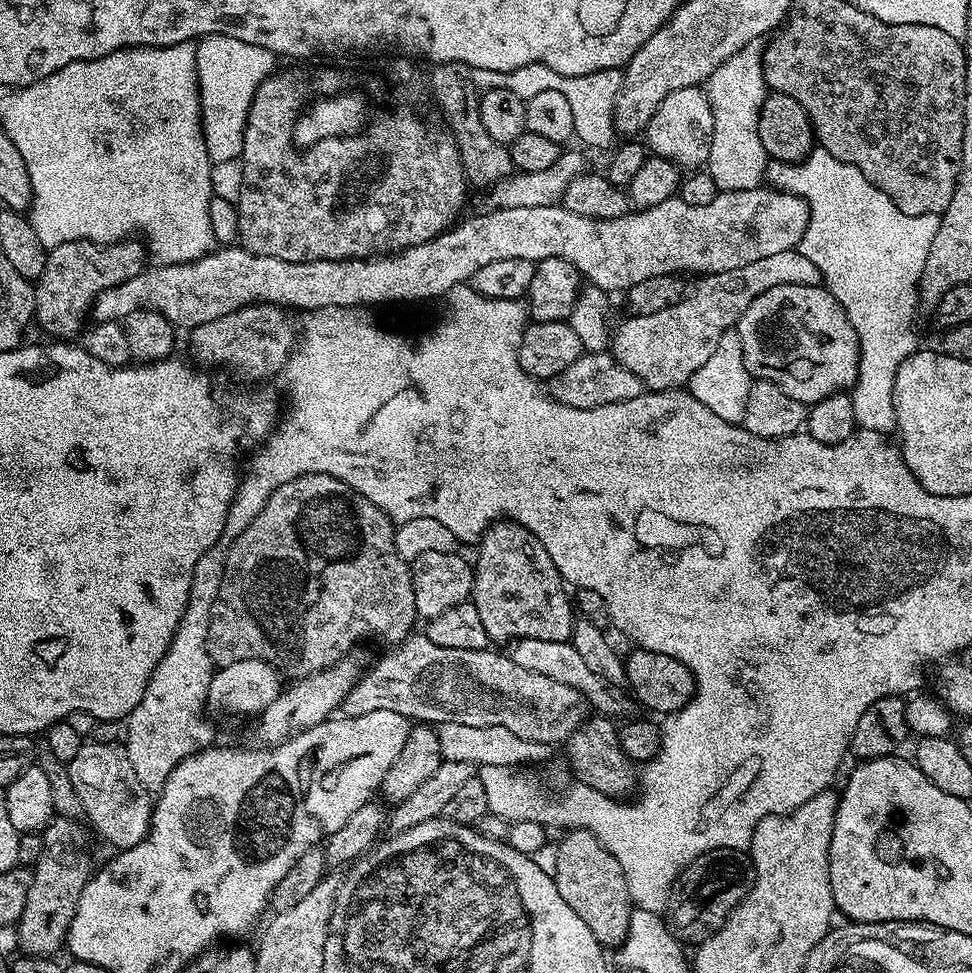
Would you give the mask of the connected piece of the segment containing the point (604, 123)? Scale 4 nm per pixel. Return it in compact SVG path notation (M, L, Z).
M531 64L522 66L513 72L470 68L467 69L466 75L472 81L472 87L477 90L489 88L510 90L525 101L534 98L534 94L542 94L542 90L558 90L558 94L564 95L566 102L570 102L570 110L574 114L575 139L577 141L580 139L582 143L589 144L592 148L609 147L608 149L611 149L613 147L612 111L616 101L616 92L620 89L621 78L621 73L617 69L611 68L605 72L595 72L585 76L563 76L550 70L550 66Z

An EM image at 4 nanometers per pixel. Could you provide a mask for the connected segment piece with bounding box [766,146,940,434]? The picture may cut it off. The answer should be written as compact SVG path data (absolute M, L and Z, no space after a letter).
M822 147L813 148L811 154L796 164L772 162L768 165L766 180L771 187L800 196L808 204L808 225L802 234L798 251L814 266L818 266L823 287L844 307L850 326L858 334L860 342L860 373L850 389L857 429L892 434L897 431L894 410L894 384L898 366L917 351L916 316L918 317L918 285L922 266L926 266L926 254L930 254L930 242L938 234L939 216L922 214L911 216L898 206L882 190L878 190L854 166L834 158Z

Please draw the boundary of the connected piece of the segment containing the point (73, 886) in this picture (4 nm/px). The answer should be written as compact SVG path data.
M56 816L44 828L42 858L32 868L32 881L26 894L26 906L14 927L19 951L30 956L51 957L65 947L68 931L76 913L76 903L93 875L88 857L88 836L80 820Z

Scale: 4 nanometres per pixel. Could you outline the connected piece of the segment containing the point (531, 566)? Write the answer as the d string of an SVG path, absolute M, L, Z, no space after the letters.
M507 518L494 522L484 531L478 541L480 553L474 559L472 574L472 595L470 603L478 610L482 626L486 626L489 641L507 645L522 638L542 638L542 642L569 642L572 627L577 617L574 615L574 600L556 568L546 554L542 542L528 528L523 528Z

